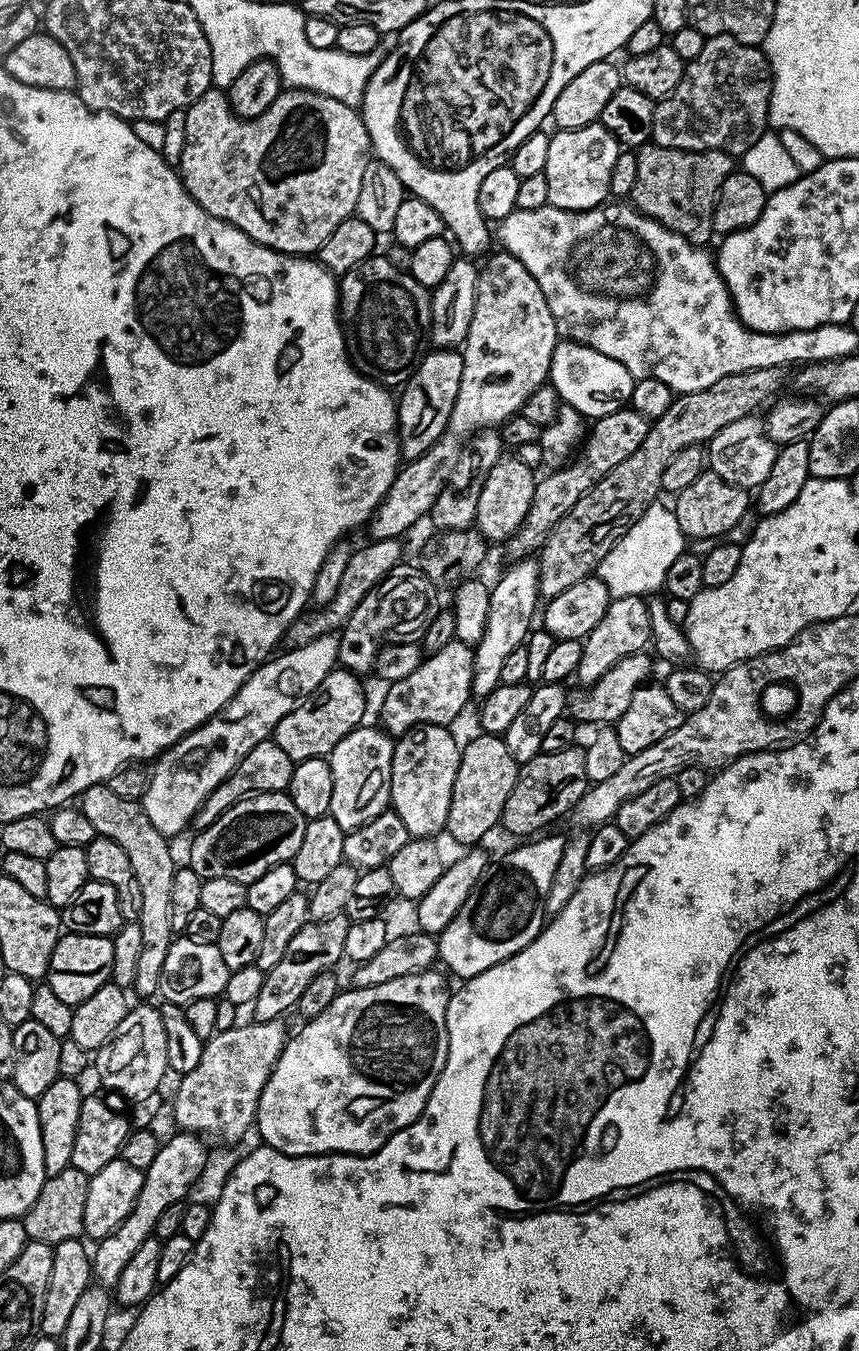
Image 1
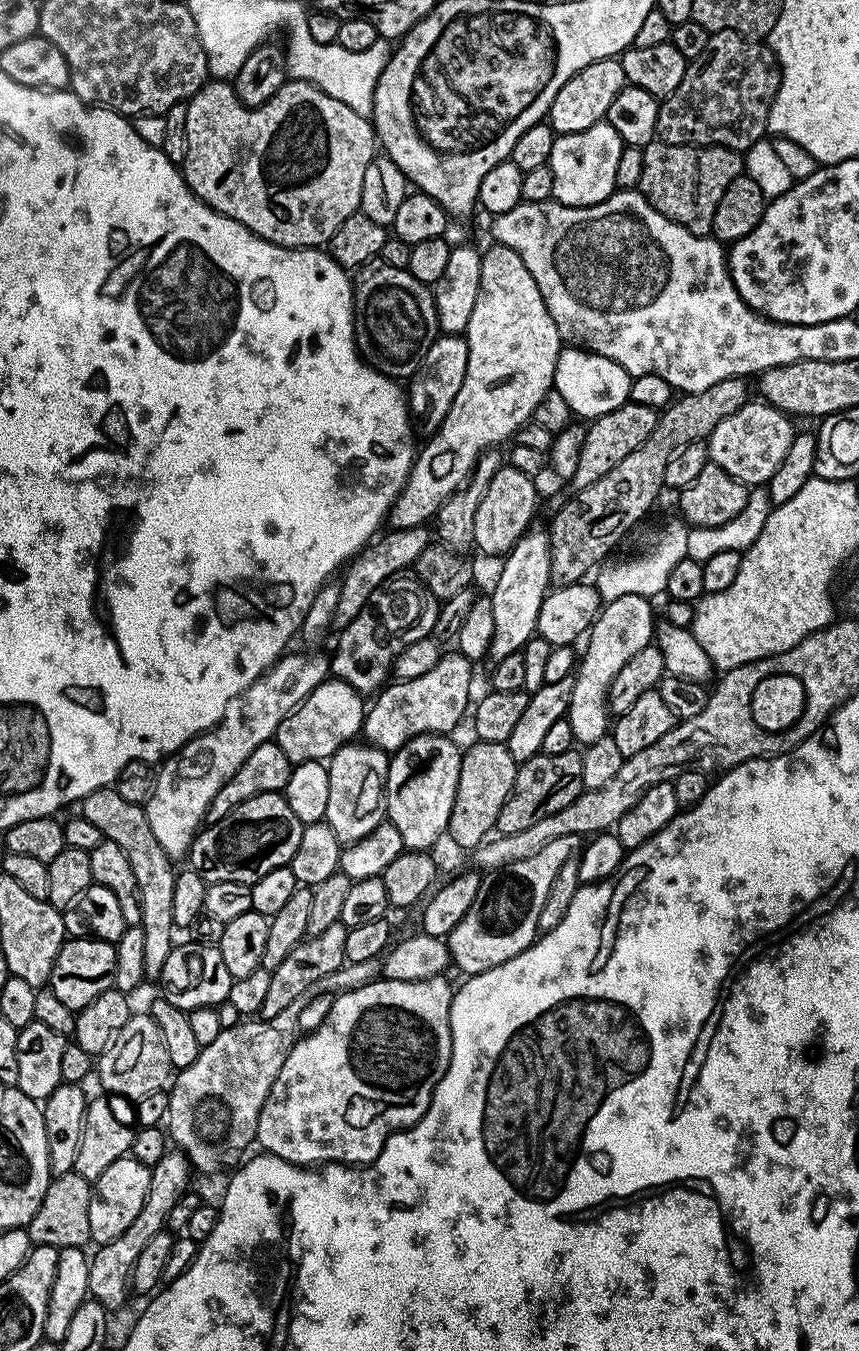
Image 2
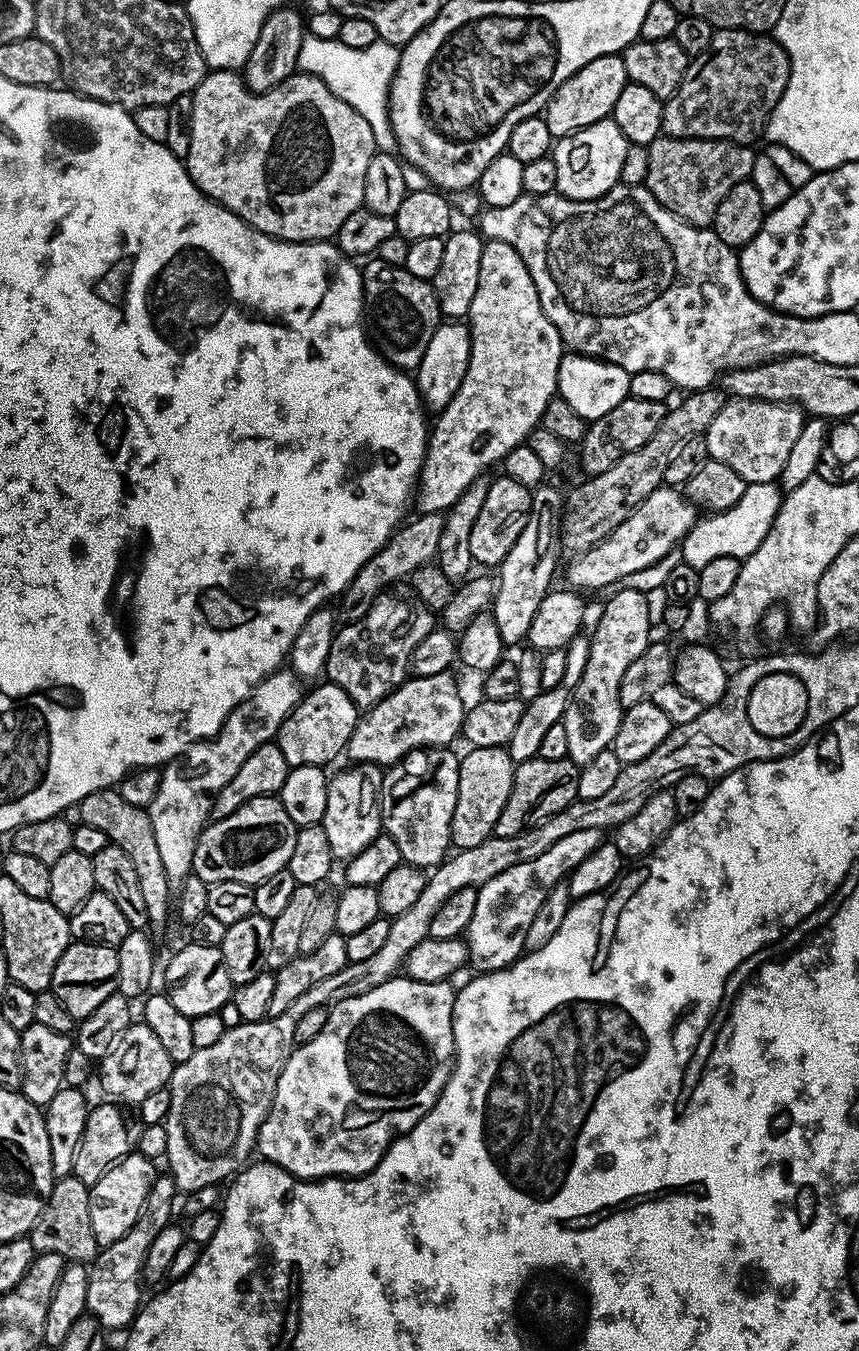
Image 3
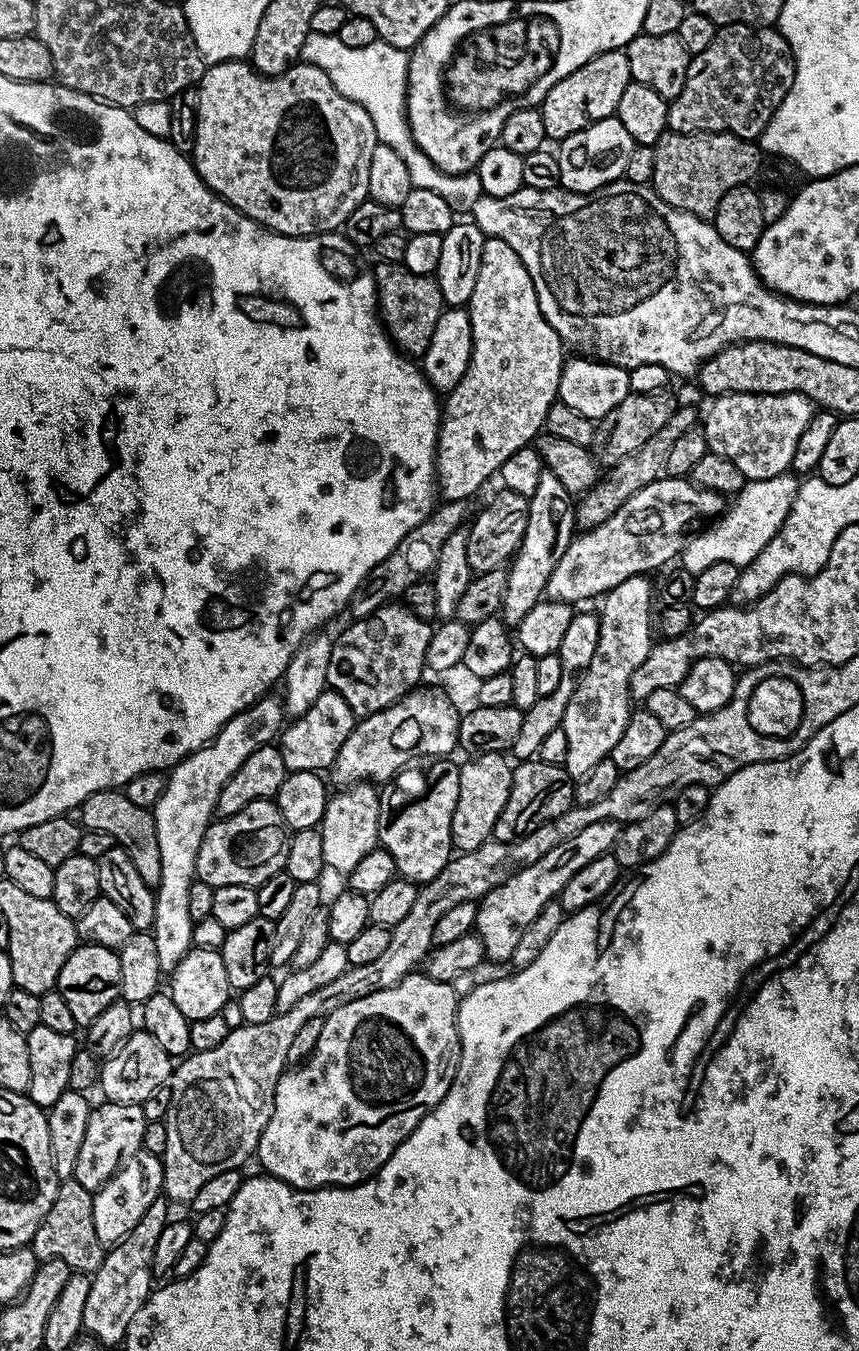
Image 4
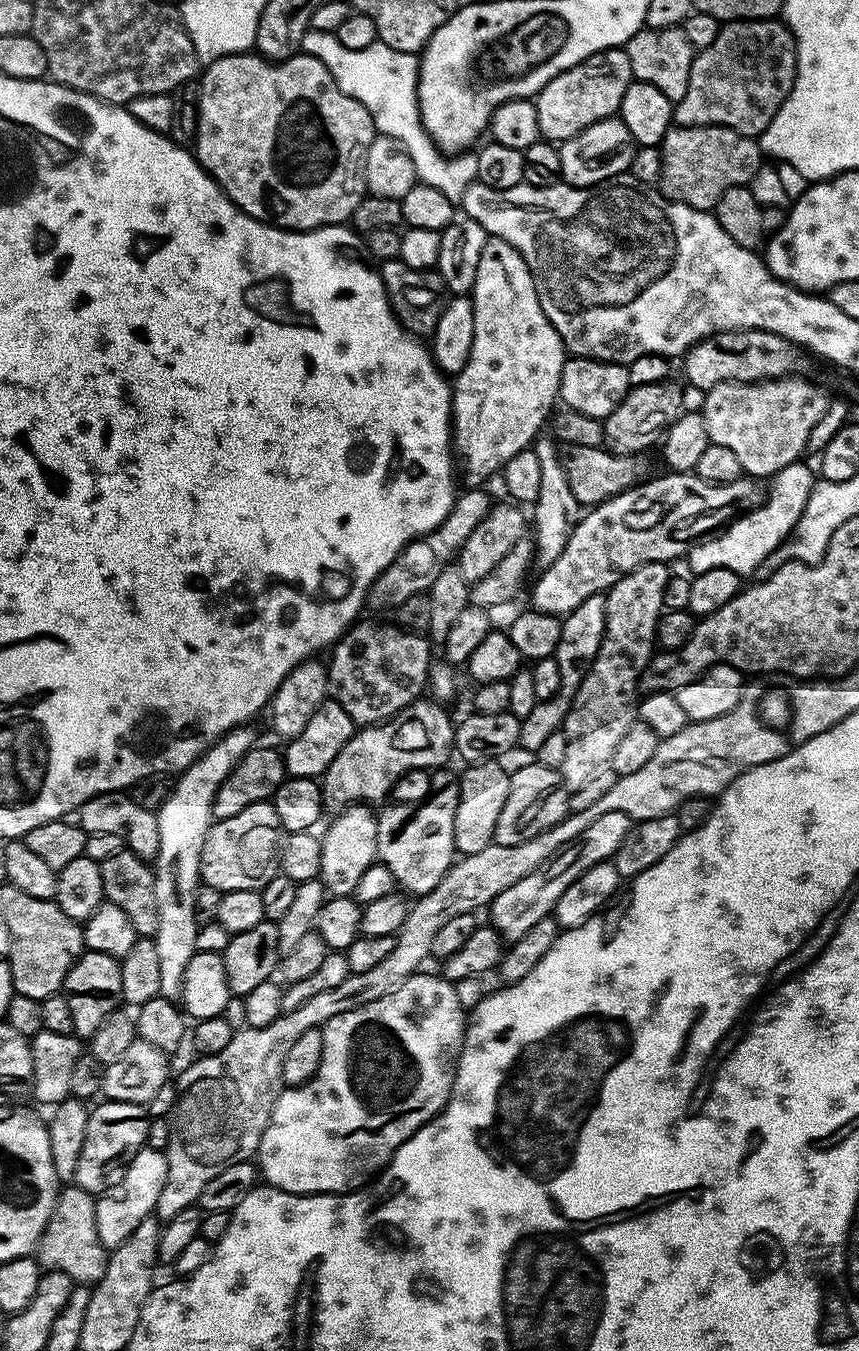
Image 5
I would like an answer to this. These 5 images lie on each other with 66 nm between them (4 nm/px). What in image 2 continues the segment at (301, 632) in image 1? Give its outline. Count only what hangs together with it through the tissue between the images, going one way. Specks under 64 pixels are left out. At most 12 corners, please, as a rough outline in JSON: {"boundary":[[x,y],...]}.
{"boundary":[[427,527],[385,531],[343,569],[333,629],[430,547]]}

